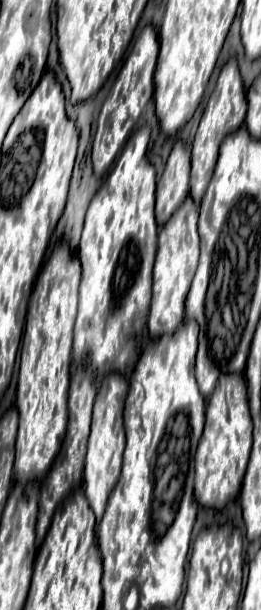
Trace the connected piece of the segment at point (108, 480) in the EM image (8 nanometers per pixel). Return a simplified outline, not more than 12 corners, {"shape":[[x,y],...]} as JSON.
{"shape":[[110,373],[94,403],[84,493],[102,519],[122,471],[128,381]]}

